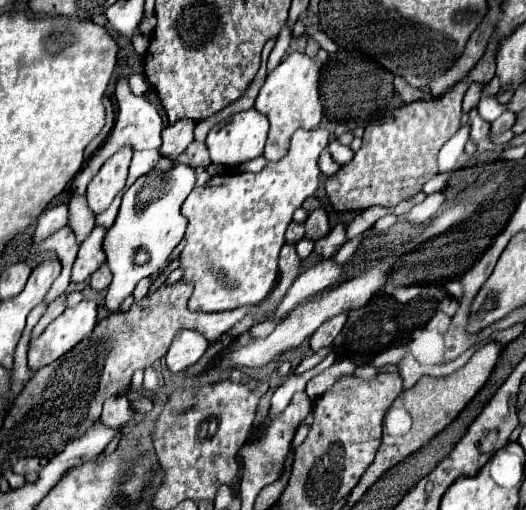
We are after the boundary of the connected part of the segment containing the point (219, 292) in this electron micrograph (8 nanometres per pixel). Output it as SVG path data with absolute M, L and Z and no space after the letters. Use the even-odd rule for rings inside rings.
M298 130L292 136L288 154L278 162L268 162L262 172L240 172L214 176L206 186L194 188L182 204L182 212L188 218L186 246L180 254L184 268L184 280L194 282L194 294L190 298L190 310L198 312L226 312L246 304L262 302L274 288L278 278L278 254L284 244L284 232L292 222L292 214L310 198L318 188L318 156L328 146L328 130Z

